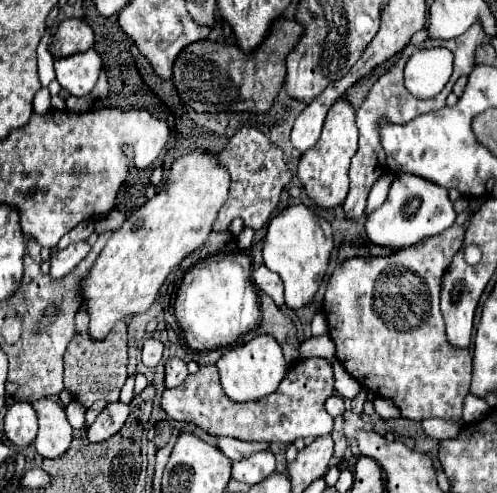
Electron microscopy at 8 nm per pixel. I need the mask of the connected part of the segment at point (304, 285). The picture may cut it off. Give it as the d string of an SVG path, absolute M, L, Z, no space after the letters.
M293 205L283 209L281 213L277 213L269 225L267 225L267 237L263 243L263 261L271 271L277 271L285 283L285 303L291 309L299 309L303 305L307 305L309 301L313 301L313 295L317 293L319 285L321 285L321 275L325 275L327 271L327 263L329 263L329 253L333 251L333 235L329 233L329 223L319 217L313 209L305 207L305 205Z

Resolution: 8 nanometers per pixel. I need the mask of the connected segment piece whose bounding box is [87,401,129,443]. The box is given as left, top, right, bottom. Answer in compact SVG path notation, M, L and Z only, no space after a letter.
M121 401L109 403L109 405L97 415L95 423L89 427L89 431L87 431L89 441L91 441L91 443L99 443L99 441L105 441L105 439L109 439L111 435L115 435L115 433L123 427L127 415L129 415L129 405L125 405L125 403L121 403Z

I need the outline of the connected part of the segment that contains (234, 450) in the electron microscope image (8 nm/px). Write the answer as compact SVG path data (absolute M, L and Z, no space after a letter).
M215 437L215 439L217 439L219 451L225 453L231 461L239 461L239 459L249 457L255 451L269 449L269 445L265 445L265 443L243 443L243 441L237 441L231 437Z

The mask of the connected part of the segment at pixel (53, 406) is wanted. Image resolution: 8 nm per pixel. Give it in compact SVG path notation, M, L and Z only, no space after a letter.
M55 399L33 401L39 417L39 433L35 437L35 449L43 457L61 457L73 441L73 427L69 425L63 407Z

